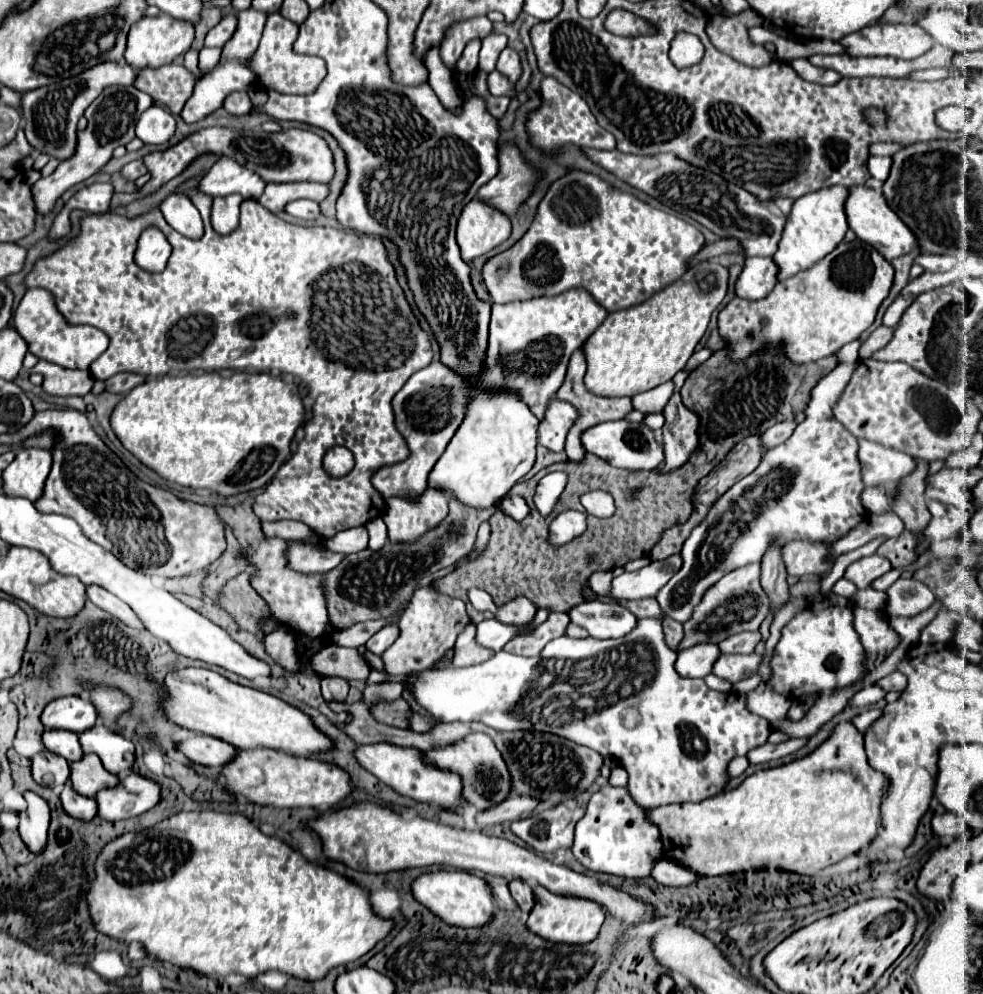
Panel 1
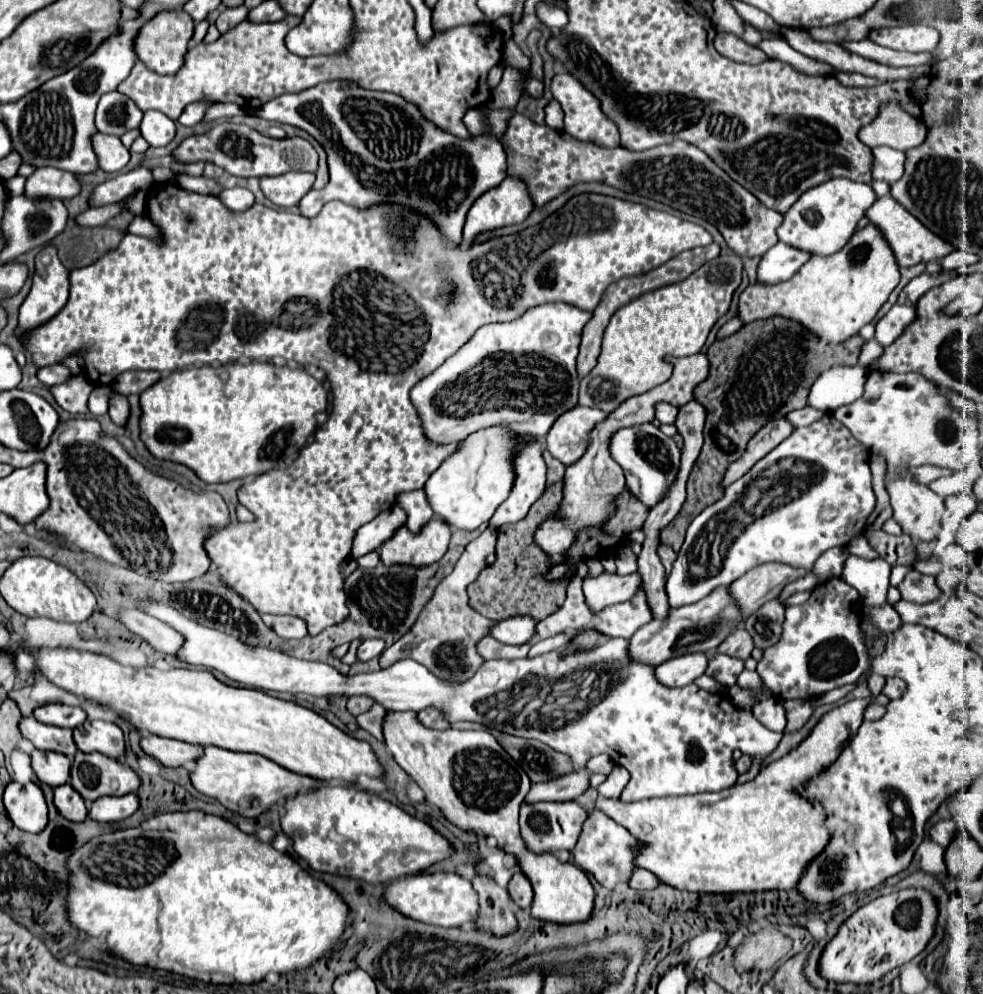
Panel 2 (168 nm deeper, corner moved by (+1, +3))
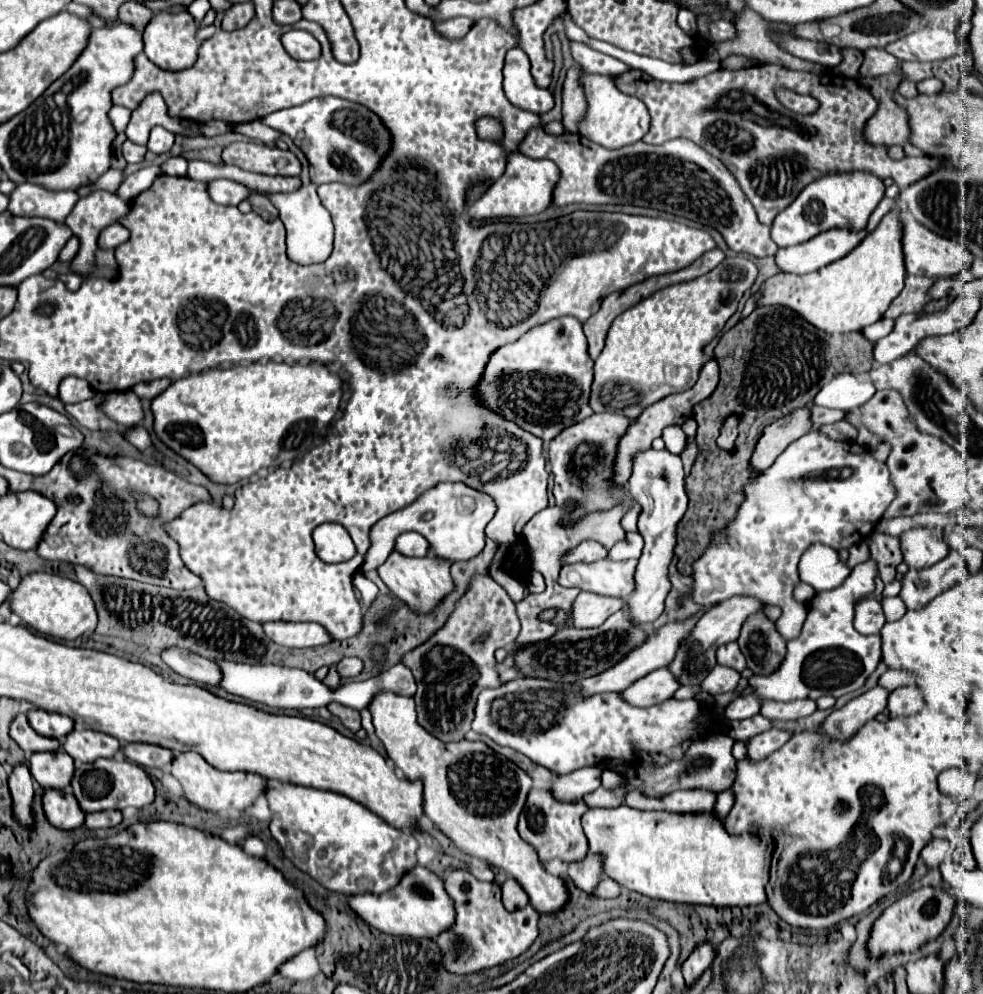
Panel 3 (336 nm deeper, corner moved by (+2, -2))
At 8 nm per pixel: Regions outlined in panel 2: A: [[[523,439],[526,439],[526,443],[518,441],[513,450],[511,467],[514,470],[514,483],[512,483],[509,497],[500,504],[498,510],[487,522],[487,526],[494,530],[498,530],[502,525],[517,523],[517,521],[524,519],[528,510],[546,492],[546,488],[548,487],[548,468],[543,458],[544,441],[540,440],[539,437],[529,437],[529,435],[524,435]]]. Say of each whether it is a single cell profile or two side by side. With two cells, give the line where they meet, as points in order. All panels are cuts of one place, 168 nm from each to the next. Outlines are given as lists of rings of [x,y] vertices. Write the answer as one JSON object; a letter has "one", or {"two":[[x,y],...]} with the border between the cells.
{"A":"one"}

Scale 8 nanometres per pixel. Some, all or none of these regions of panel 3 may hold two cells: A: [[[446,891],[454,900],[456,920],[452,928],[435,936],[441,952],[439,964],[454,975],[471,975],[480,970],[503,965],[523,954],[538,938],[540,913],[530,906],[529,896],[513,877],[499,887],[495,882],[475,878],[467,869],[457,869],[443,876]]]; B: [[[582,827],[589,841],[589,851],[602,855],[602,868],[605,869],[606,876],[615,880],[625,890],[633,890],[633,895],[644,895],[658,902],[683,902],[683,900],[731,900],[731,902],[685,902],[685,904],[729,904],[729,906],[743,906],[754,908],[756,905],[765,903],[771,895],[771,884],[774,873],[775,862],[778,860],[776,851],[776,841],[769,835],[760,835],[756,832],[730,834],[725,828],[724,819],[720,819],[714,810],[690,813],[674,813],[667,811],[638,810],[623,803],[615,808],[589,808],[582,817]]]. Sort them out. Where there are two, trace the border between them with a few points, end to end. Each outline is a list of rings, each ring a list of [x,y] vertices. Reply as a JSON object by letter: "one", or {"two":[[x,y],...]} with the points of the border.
{"A":{"two":[[500,887],[501,901],[507,909],[513,911],[529,905]]},"B":"one"}

